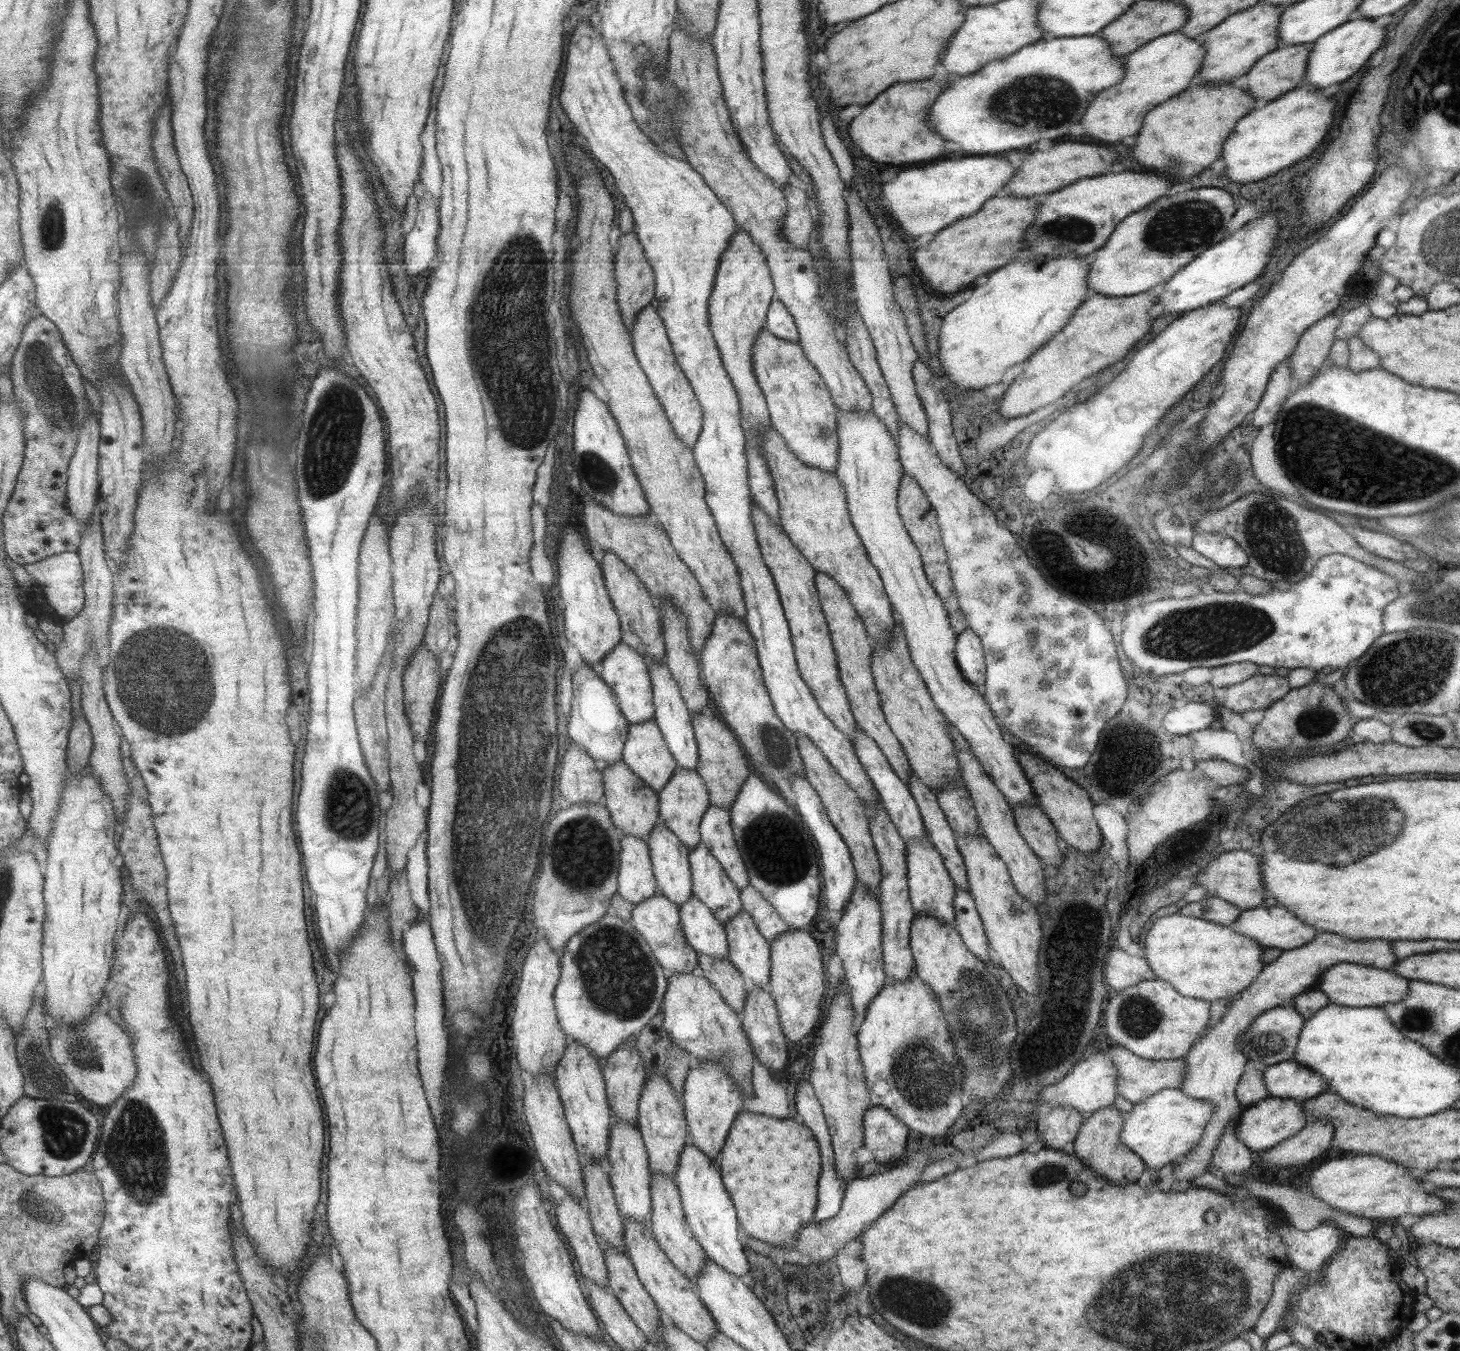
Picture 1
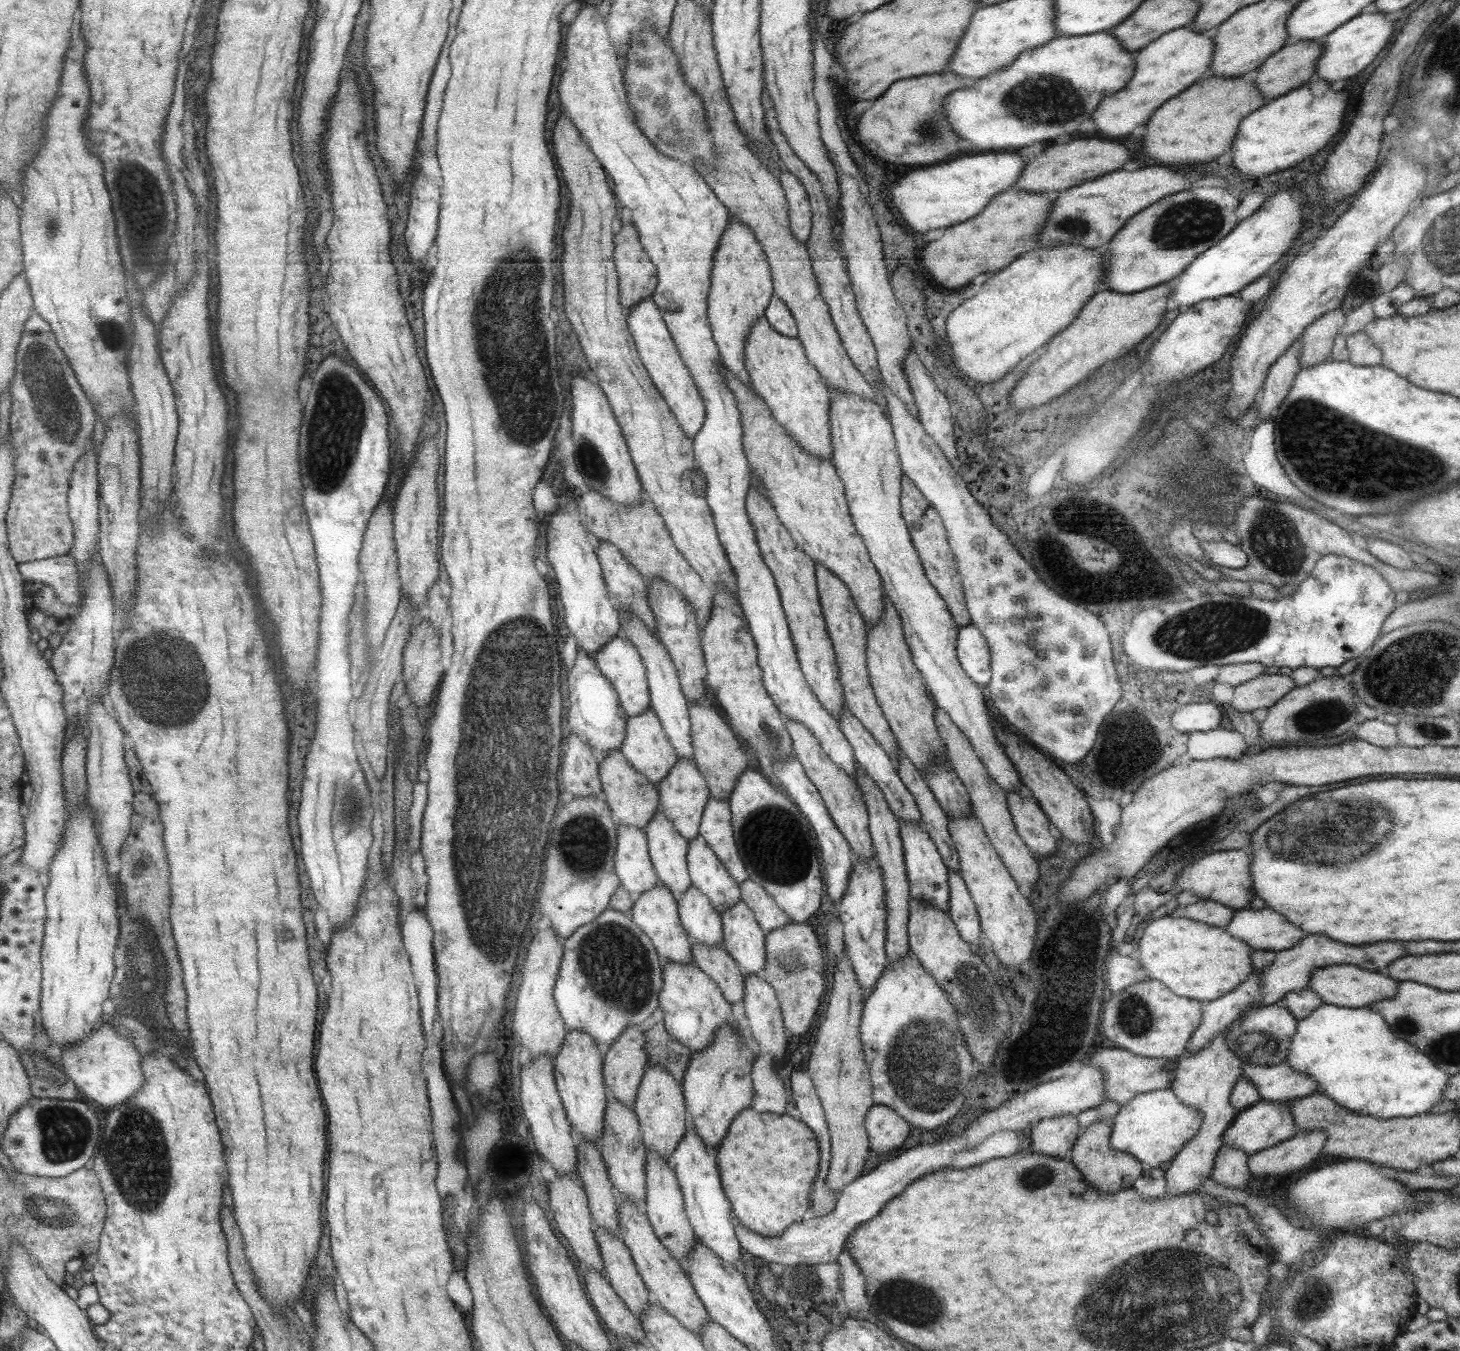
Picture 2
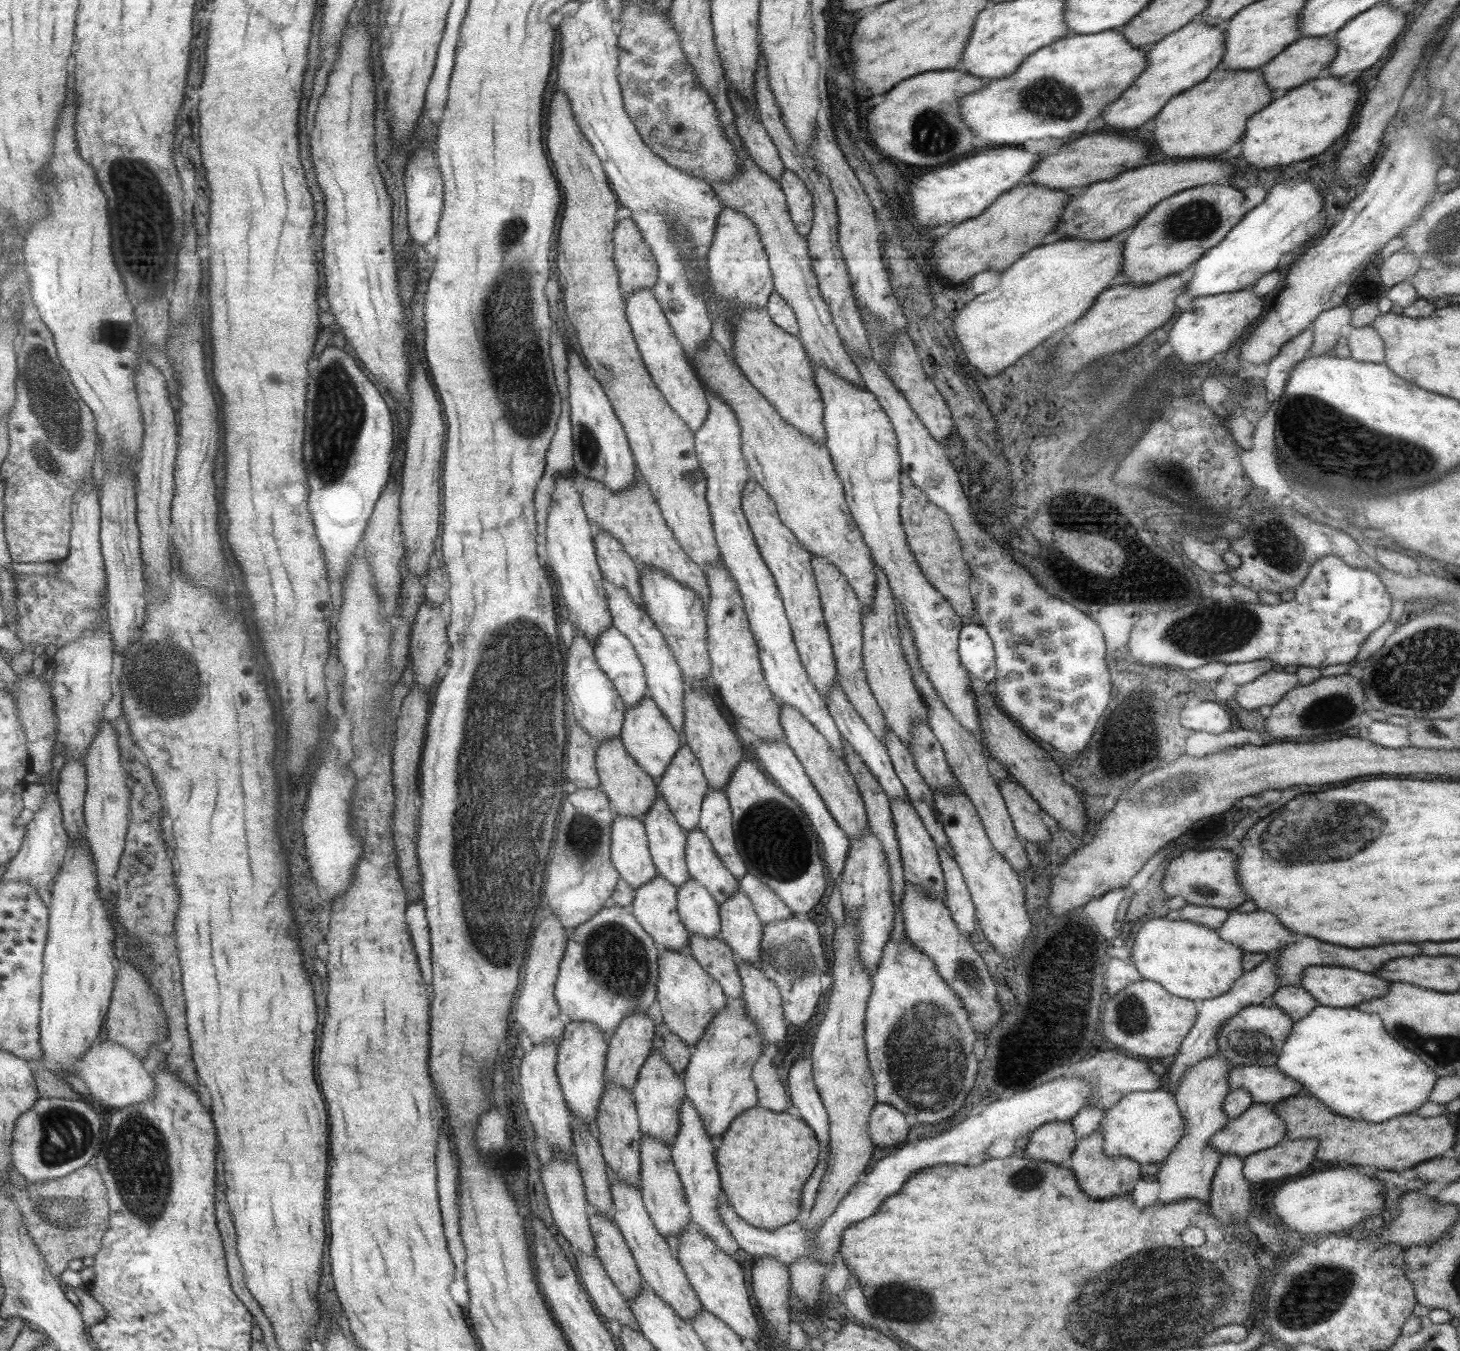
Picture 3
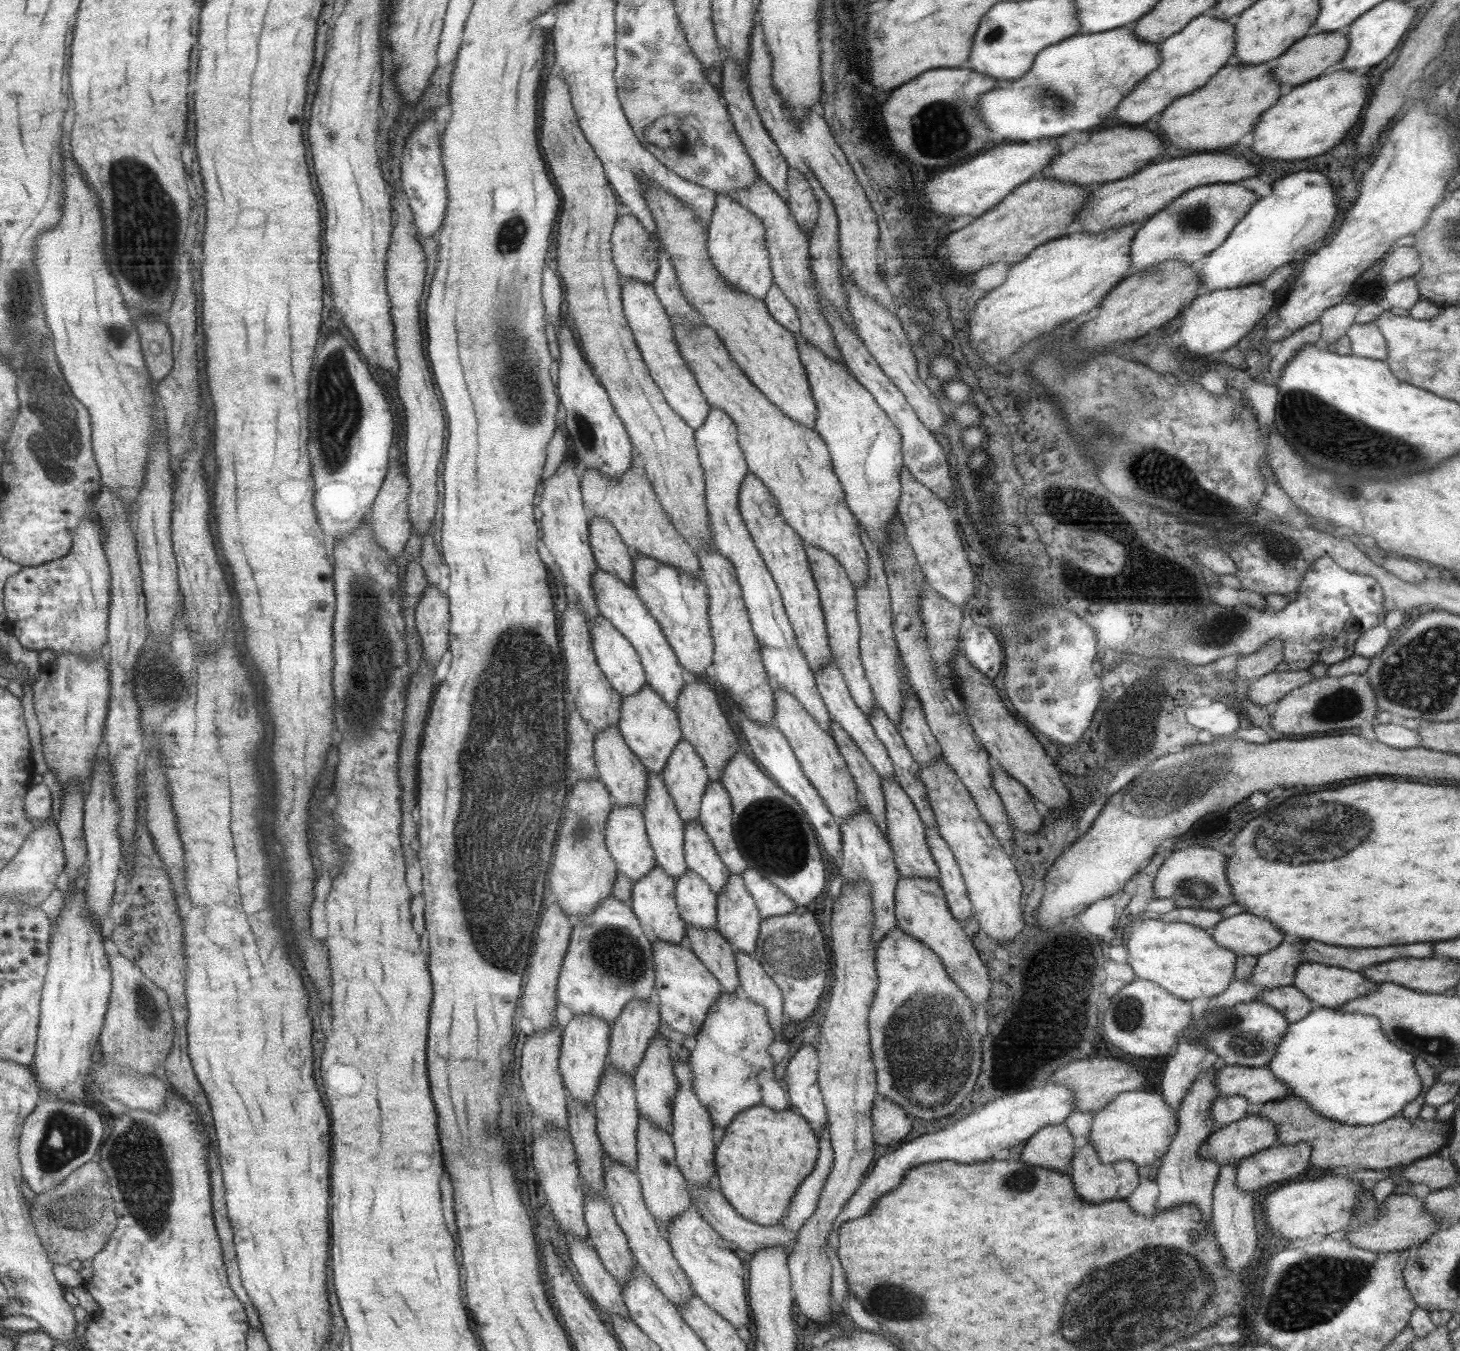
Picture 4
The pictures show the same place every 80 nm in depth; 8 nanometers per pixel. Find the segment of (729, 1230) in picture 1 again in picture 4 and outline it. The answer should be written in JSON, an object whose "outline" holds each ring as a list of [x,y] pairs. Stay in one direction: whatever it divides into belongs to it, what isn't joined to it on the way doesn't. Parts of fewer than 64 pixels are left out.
{"outline":[[[675,1060],[673,1062],[673,1076],[677,1081],[677,1090],[672,1098],[671,1105],[671,1131],[670,1137],[674,1146],[675,1162],[689,1187],[704,1187],[709,1178],[715,1174],[713,1127],[709,1113],[699,1102],[692,1087],[692,1076],[688,1060]]]}

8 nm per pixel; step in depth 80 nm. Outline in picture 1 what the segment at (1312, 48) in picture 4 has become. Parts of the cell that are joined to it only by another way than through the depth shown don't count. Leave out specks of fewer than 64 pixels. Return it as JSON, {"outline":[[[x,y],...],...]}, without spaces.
{"outline":[[[1311,44],[1278,46],[1262,56],[1246,72],[1247,91],[1255,100],[1273,100],[1303,84]]]}

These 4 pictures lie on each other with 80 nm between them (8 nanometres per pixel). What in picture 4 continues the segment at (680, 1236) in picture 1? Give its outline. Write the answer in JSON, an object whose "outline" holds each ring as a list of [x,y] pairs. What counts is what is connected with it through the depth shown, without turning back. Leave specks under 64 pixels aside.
{"outline":[[[645,1115],[638,1116],[636,1128],[636,1177],[640,1182],[642,1197],[647,1210],[661,1228],[677,1215],[692,1208],[688,1197],[687,1182],[675,1162],[674,1146],[668,1132],[654,1125]]]}

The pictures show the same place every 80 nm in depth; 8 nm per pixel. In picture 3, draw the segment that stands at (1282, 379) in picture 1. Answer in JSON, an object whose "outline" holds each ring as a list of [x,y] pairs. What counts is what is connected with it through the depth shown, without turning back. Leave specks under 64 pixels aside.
{"outline":[[[1308,327],[1295,338],[1281,345],[1278,353],[1268,362],[1269,364],[1266,364],[1264,388],[1267,393],[1274,396],[1275,402],[1282,396],[1283,386],[1293,366],[1310,354],[1311,341],[1313,341],[1313,332],[1311,332],[1311,327]]]}

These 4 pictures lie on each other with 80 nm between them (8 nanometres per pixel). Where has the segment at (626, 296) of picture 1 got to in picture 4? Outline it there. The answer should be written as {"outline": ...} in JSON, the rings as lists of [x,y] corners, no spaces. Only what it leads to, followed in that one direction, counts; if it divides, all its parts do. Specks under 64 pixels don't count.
{"outline":[[[630,213],[617,215],[610,234],[612,261],[623,279],[652,283],[658,269],[658,244]]]}

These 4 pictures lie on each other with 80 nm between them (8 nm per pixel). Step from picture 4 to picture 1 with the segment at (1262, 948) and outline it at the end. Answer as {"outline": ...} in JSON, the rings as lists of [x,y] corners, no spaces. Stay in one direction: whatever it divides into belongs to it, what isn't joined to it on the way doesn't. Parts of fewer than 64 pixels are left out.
{"outline":[[[1277,905],[1242,909],[1239,916],[1237,916],[1237,920],[1229,928],[1237,934],[1242,934],[1256,940],[1264,948],[1278,948],[1282,951],[1297,948],[1315,936],[1315,930],[1313,928],[1299,923],[1286,908]]]}

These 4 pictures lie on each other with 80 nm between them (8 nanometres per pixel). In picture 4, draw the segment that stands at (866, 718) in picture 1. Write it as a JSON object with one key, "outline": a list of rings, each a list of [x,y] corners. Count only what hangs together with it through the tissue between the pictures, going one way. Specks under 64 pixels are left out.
{"outline":[[[802,542],[802,545],[818,590],[831,658],[834,660],[839,672],[843,675],[853,702],[868,718],[872,708],[875,706],[875,702],[870,684],[864,675],[864,668],[861,664],[858,649],[860,632],[857,614],[855,612],[854,586],[845,574],[841,564],[833,556],[829,555],[828,552],[822,551],[820,548],[814,547],[806,542]]]}

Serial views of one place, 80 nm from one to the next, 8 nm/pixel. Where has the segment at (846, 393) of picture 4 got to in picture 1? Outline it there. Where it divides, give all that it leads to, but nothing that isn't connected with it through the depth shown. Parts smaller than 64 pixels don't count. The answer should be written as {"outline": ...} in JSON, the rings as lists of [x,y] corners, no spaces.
{"outline":[[[836,408],[836,433],[839,445],[835,476],[842,484],[851,524],[866,550],[870,563],[878,570],[885,594],[902,626],[911,662],[924,680],[934,705],[937,710],[942,712],[946,722],[951,723],[965,738],[970,745],[971,752],[976,756],[982,768],[991,778],[991,782],[995,784],[1001,796],[1005,798],[1011,807],[1037,807],[1037,797],[1035,797],[1033,789],[1031,789],[1031,784],[1025,779],[1025,774],[1014,755],[1015,749],[1013,745],[1009,741],[1003,741],[996,718],[993,716],[989,705],[985,702],[980,688],[971,684],[957,666],[954,651],[956,632],[949,624],[944,604],[927,580],[922,567],[920,552],[910,539],[898,513],[897,491],[903,472],[898,459],[898,447],[893,442],[893,438],[889,436],[888,428],[872,410],[866,413],[854,413],[853,411]]]}

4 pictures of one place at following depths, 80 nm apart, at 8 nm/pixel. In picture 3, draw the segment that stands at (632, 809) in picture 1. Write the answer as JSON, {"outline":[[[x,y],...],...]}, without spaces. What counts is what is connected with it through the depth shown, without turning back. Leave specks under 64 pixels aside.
{"outline":[[[611,737],[597,744],[594,750],[594,765],[600,788],[609,799],[613,813],[625,818],[642,819],[657,796],[656,780],[647,776],[647,773],[634,762],[633,757],[628,755],[622,740],[619,737]]]}

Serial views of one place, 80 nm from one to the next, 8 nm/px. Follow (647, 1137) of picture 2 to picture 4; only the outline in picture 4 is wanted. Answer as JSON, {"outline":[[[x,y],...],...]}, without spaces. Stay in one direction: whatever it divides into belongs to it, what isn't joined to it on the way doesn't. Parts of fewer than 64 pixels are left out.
{"outline":[[[657,1031],[648,1042],[640,1065],[634,1070],[634,1093],[636,1107],[640,1115],[645,1115],[654,1125],[671,1134],[671,1105],[677,1090],[677,1081],[673,1076],[673,1061],[670,1059],[669,1047],[665,1035]]]}

